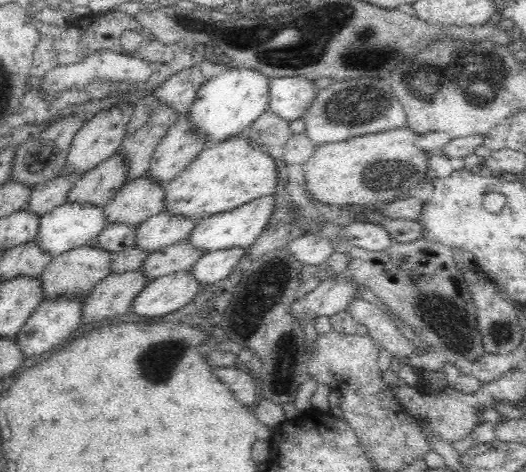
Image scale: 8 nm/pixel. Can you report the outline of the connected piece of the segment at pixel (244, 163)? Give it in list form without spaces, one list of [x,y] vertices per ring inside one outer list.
[[[240,135],[231,136],[204,149],[181,174],[164,184],[163,210],[175,217],[199,222],[269,196],[276,184],[274,158],[267,150]]]

